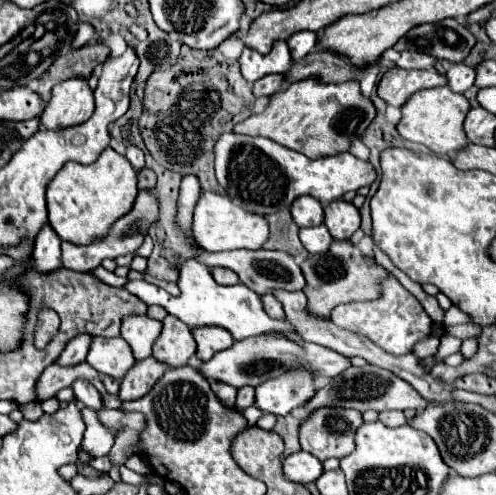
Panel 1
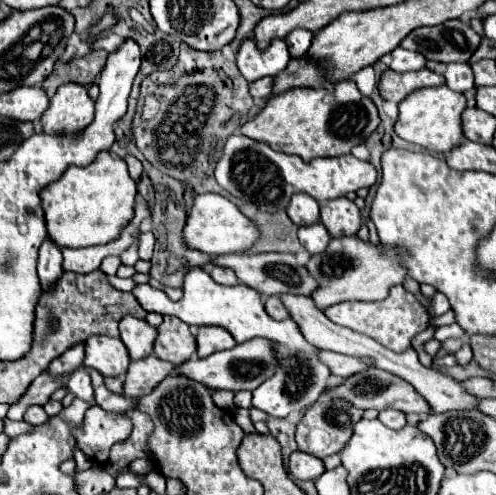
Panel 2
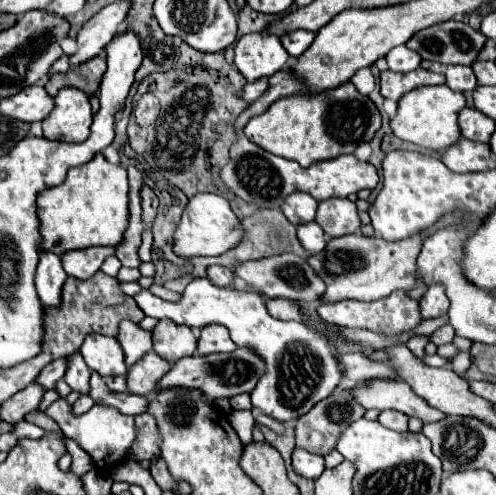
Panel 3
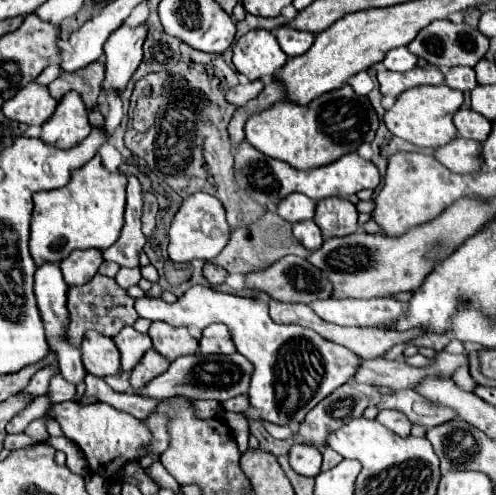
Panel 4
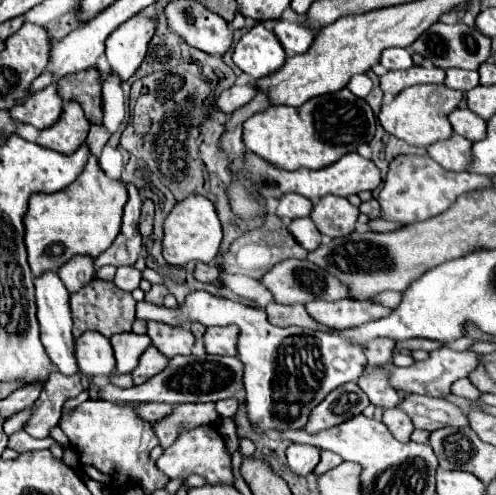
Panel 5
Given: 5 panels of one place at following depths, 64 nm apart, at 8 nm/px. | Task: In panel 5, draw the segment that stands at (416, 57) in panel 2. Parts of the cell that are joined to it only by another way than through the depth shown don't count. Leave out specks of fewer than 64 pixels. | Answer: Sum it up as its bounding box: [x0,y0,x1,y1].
[380,48,414,70]

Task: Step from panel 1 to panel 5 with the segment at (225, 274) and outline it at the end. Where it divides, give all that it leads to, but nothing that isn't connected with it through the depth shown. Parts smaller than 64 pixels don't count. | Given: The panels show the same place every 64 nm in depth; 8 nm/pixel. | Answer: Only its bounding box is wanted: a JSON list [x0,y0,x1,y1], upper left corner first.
[194,262,220,284]

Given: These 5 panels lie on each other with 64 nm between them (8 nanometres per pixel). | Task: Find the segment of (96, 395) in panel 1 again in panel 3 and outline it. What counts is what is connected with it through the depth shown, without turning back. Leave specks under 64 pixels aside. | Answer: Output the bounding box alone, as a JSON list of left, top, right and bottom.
[64,352,90,396]

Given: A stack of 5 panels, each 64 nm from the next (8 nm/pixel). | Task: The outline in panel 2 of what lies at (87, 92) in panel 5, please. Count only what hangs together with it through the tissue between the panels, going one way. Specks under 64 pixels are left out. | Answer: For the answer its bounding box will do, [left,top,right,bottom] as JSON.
[42,50,108,98]

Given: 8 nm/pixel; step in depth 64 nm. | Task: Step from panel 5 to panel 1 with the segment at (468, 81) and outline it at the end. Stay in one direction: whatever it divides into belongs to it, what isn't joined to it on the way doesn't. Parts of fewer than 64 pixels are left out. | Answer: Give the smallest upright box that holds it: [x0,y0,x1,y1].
[446,64,474,92]

